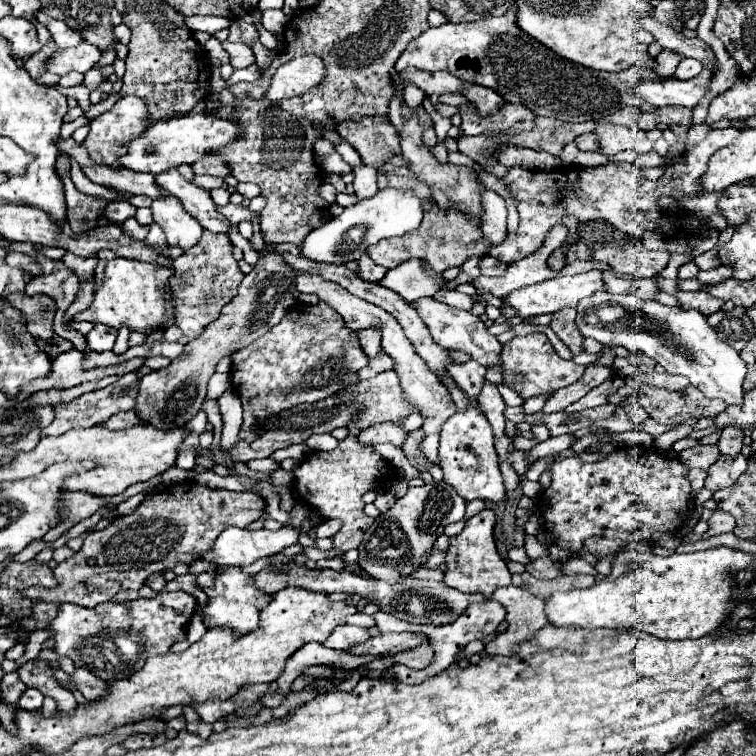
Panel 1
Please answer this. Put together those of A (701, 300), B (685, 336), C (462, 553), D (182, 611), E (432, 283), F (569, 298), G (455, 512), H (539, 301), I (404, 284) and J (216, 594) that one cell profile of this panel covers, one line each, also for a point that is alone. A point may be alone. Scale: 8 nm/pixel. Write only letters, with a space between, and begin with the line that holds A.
A
B
C
D
E I
F H
G
J

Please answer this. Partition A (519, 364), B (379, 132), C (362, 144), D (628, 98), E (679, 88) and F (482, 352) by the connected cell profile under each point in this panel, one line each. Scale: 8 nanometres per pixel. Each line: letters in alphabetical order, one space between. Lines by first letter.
A
B C
D
E
F

